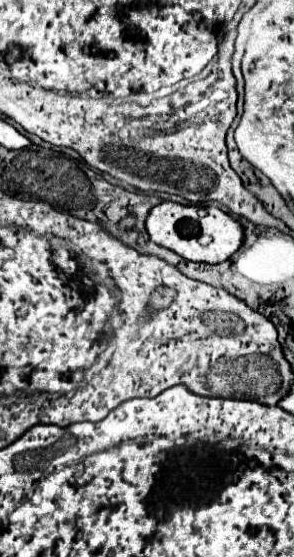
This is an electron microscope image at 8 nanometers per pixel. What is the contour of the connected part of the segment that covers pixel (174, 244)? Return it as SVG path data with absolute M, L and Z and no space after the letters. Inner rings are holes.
M164 201L150 211L146 219L146 231L154 243L178 253L186 261L200 263L222 263L230 259L244 243L242 225L220 207L194 207L172 201Z

